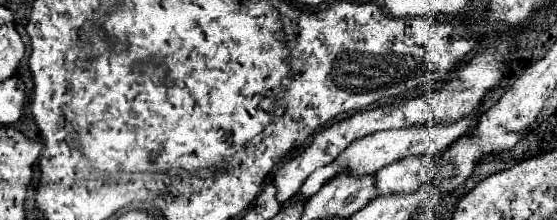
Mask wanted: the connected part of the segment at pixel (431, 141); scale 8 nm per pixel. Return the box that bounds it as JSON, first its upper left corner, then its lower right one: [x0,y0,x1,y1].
[297,105,481,199]

